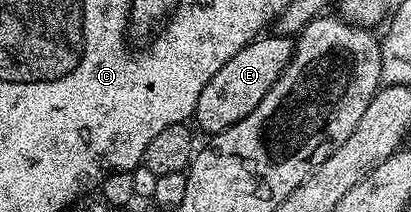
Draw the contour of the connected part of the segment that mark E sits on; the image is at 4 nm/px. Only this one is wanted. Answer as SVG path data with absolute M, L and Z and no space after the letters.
M259 36L257 41L252 41L240 51L236 51L236 55L232 55L232 59L228 59L228 63L224 63L224 67L220 67L216 75L212 75L208 87L200 91L200 99L194 108L196 122L198 121L199 127L206 135L219 133L240 123L244 115L260 107L260 99L264 99L268 91L272 91L280 75L290 66L294 46L295 42L289 37Z

